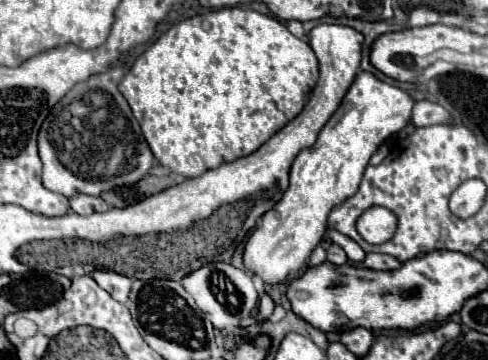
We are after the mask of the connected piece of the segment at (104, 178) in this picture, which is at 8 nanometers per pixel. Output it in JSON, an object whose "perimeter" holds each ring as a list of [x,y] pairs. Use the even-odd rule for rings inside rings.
{"perimeter":[[[126,56],[124,66],[114,66],[104,74],[90,76],[86,82],[76,84],[50,112],[50,116],[44,120],[40,134],[38,134],[38,152],[44,164],[42,172],[42,184],[44,188],[64,194],[66,198],[72,198],[76,194],[90,194],[98,196],[100,192],[112,190],[116,186],[124,184],[136,184],[140,178],[148,174],[148,170],[154,164],[154,156],[142,136],[140,124],[132,116],[132,110],[126,102],[126,98],[118,92],[118,84],[132,66],[134,58]]]}

